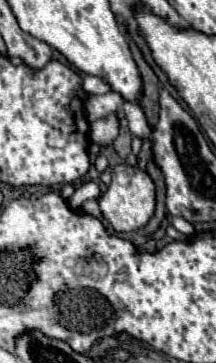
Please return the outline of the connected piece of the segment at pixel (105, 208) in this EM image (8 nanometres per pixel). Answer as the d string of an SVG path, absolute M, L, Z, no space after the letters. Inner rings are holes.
M119 164L111 170L111 184L107 188L107 192L99 198L99 208L103 218L111 224L111 228L115 232L133 232L133 230L141 230L149 218L153 216L155 210L155 184L153 180L139 170L137 166L129 166L129 164Z

